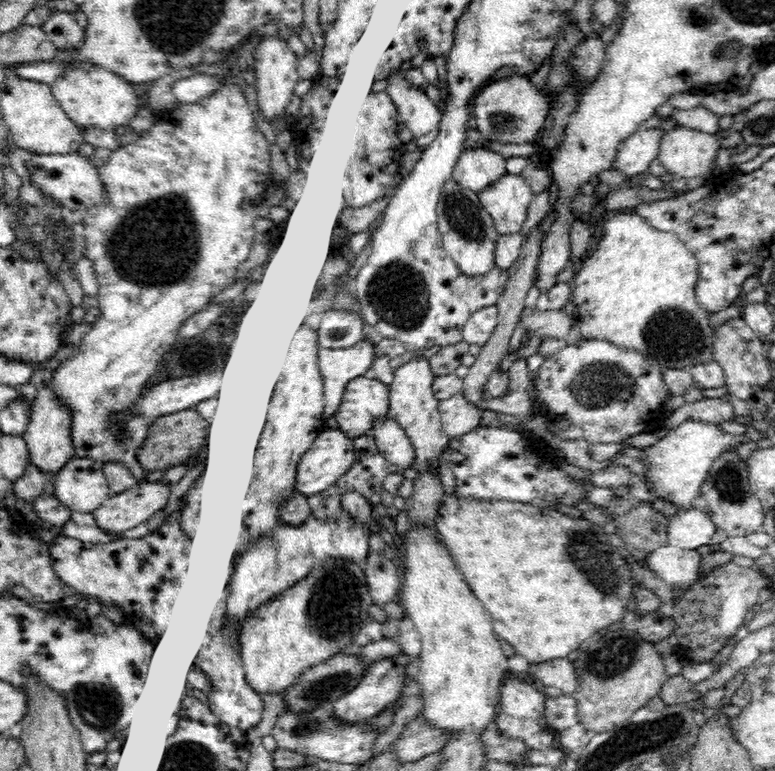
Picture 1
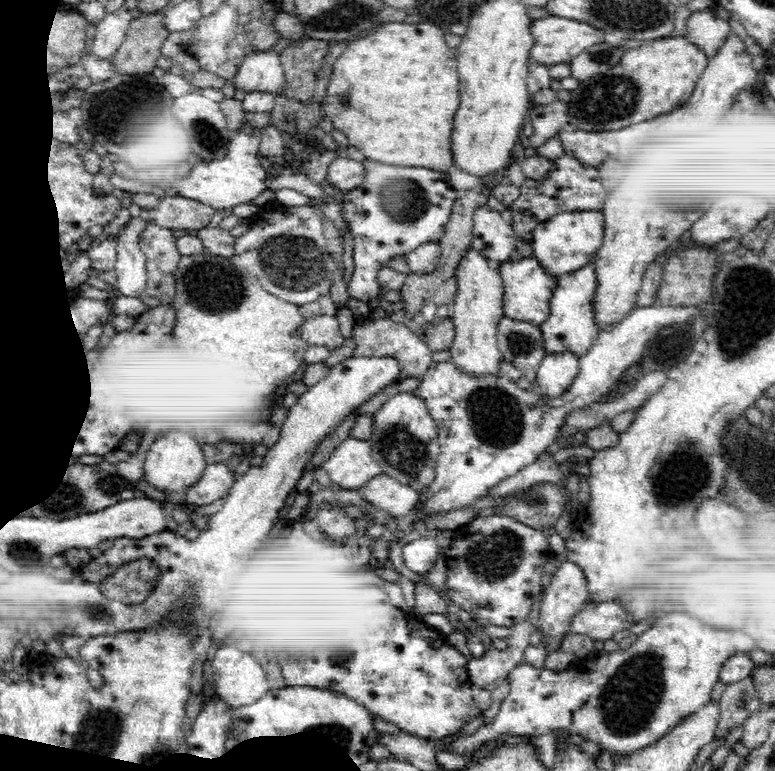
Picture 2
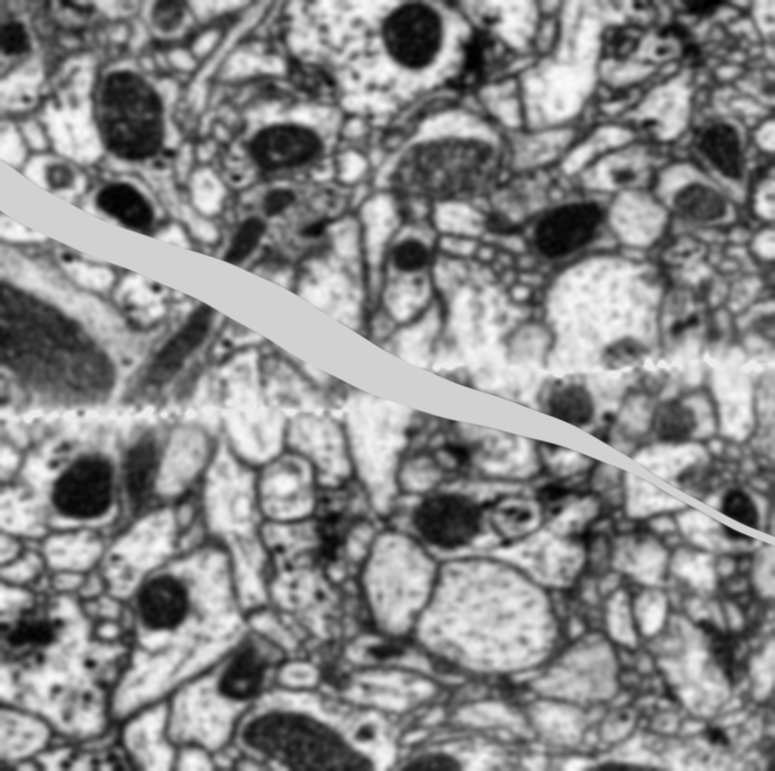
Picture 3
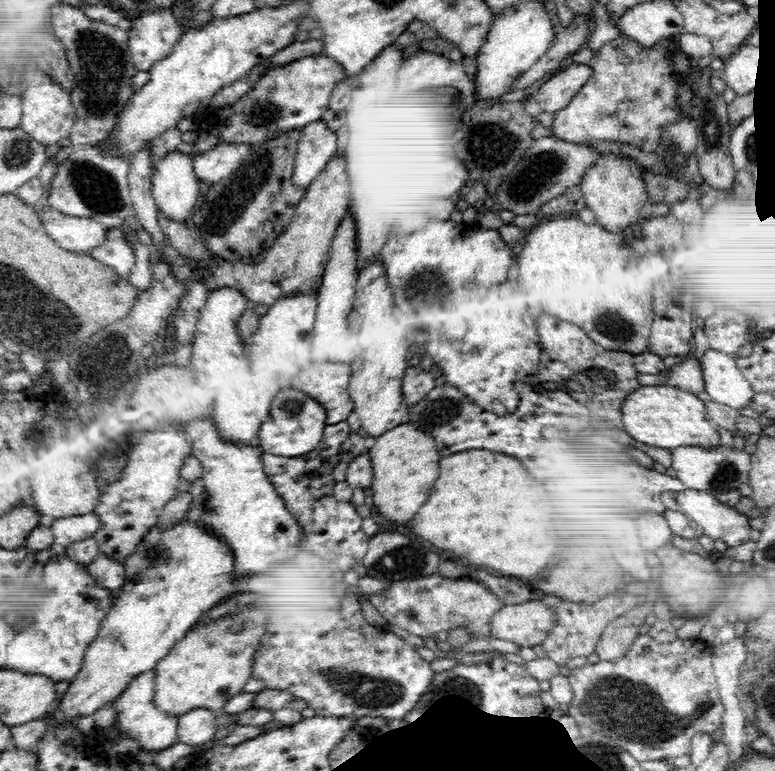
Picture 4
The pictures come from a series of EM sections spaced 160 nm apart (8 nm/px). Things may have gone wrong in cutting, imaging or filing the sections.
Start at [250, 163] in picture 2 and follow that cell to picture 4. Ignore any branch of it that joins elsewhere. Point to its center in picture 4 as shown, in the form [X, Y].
[668, 417]

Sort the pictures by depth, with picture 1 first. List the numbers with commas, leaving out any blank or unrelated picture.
1, 2, 3, 4

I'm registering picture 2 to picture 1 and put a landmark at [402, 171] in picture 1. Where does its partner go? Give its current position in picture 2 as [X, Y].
[462, 524]

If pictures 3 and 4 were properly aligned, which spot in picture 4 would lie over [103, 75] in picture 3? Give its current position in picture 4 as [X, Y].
[70, 33]

